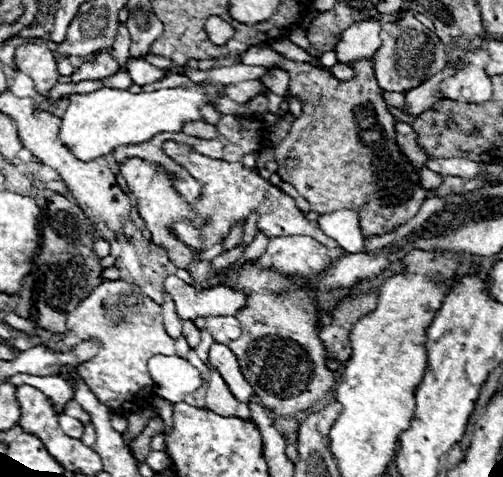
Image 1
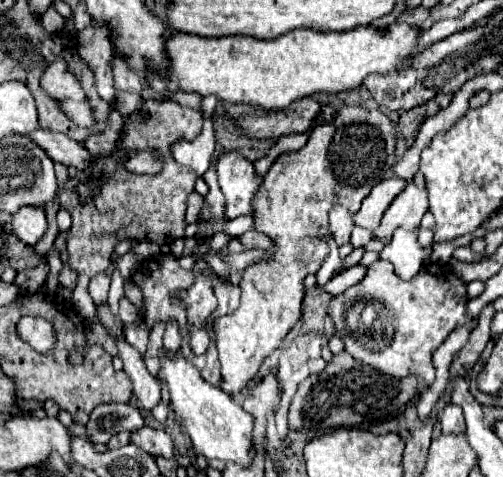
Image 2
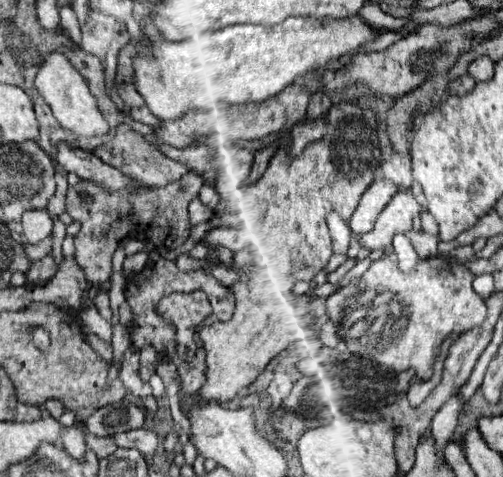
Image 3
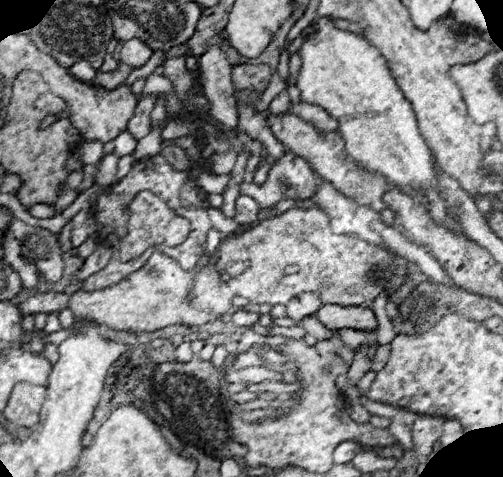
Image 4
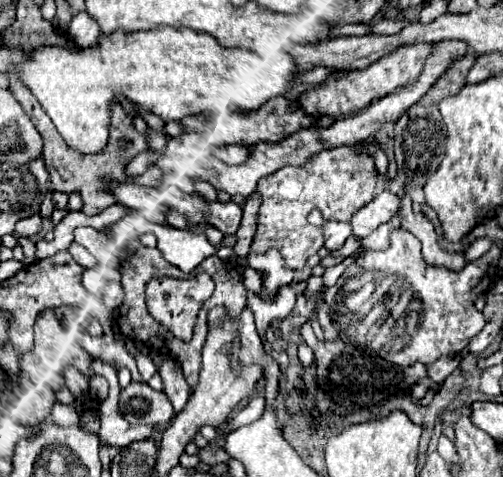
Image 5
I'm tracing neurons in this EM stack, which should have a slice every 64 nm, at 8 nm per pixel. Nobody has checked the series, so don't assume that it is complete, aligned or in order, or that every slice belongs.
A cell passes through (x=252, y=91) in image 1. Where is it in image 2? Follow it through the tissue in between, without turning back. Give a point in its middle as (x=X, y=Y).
(x=127, y=310)

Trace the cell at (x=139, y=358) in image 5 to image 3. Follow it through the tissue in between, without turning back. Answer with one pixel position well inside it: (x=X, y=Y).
(x=149, y=357)

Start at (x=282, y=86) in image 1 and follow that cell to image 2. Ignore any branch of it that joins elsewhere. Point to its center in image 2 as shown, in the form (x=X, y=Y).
(x=99, y=286)

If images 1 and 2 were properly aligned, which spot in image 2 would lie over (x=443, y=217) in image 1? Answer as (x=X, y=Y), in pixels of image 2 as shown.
(x=151, y=70)

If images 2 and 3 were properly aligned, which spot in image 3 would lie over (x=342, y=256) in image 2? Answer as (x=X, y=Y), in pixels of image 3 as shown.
(x=343, y=260)

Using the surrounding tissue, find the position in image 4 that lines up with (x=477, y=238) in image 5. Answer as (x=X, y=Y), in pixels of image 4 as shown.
(x=391, y=413)

